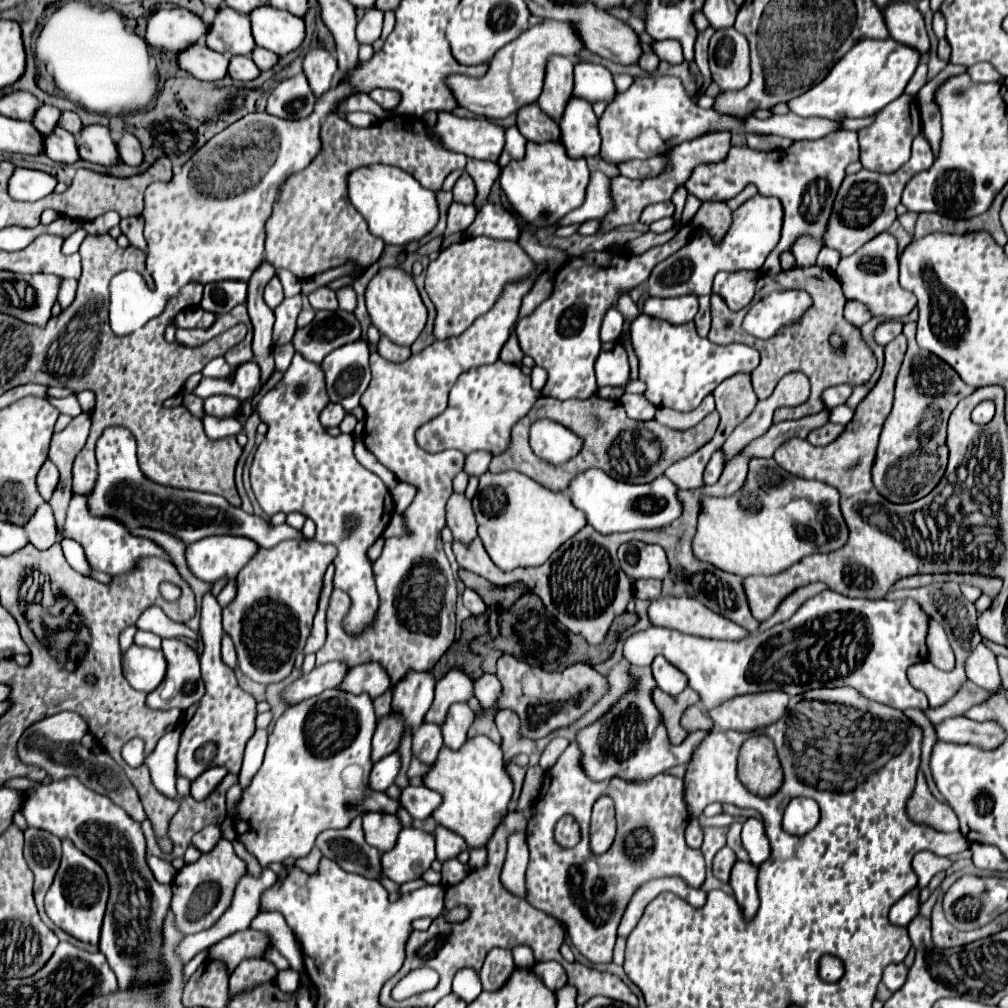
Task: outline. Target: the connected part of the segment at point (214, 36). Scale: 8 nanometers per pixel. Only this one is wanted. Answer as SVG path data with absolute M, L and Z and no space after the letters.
M226 5L216 11L208 27L206 45L222 55L250 55L252 47L256 47L248 15L232 11Z

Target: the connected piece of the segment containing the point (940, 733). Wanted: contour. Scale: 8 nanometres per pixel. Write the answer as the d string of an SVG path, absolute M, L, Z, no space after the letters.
M948 717L934 725L938 741L948 743L980 743L980 747L996 747L1004 735L996 723L972 723L966 717Z

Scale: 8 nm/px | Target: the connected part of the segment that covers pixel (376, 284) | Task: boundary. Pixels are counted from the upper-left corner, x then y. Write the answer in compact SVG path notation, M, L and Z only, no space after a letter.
M384 267L372 277L366 287L366 307L370 321L378 327L378 331L386 335L392 343L406 347L410 347L422 333L428 317L412 275L408 275L402 267Z

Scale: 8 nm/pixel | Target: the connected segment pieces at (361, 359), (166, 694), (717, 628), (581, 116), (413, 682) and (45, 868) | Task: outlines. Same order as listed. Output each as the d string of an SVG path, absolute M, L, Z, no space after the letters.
M354 341L334 349L320 363L326 377L326 391L332 403L342 405L346 411L360 405L360 395L370 383L368 345Z
M162 639L162 651L164 651L164 659L168 663L166 677L164 677L164 683L160 685L160 689L154 689L152 693L148 693L146 703L152 709L178 707L180 711L186 711L190 705L198 703L200 695L204 695L204 681L200 677L200 657L196 655L196 651L192 647L188 647L186 643L182 643L178 639Z
M680 595L680 597L658 597L650 603L648 607L648 617L650 623L656 627L668 627L668 629L676 629L688 635L698 635L698 637L710 637L710 639L742 639L744 635L748 635L748 631L744 631L740 625L724 619L722 615L710 611L706 605L702 605L698 599L688 597L688 595Z
M572 97L558 121L560 139L568 157L588 157L600 153L600 133L596 131L596 115L586 99Z
M408 675L392 691L392 711L402 715L404 727L408 731L420 727L434 695L434 677L428 675Z
M26 829L24 831L24 859L34 873L34 899L38 905L38 913L42 919L48 915L44 913L44 895L52 885L56 869L60 865L60 839L48 831L40 829Z

